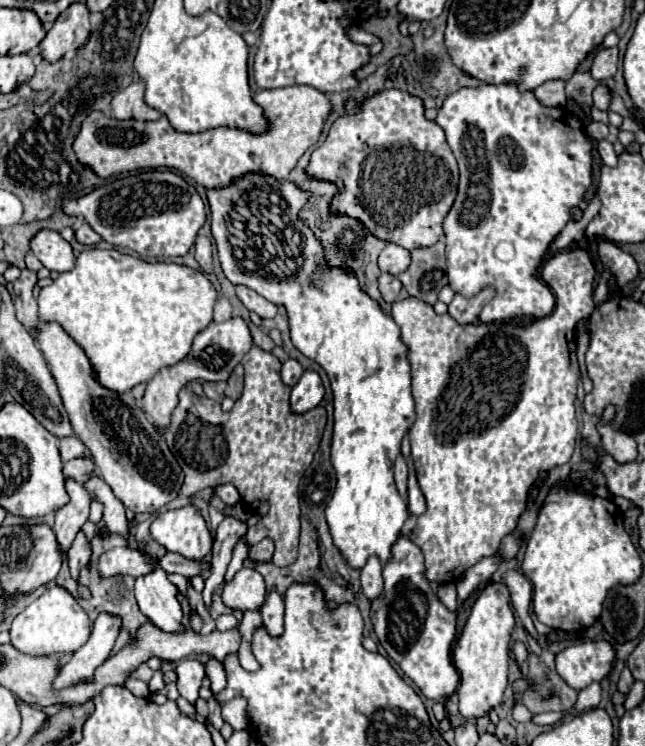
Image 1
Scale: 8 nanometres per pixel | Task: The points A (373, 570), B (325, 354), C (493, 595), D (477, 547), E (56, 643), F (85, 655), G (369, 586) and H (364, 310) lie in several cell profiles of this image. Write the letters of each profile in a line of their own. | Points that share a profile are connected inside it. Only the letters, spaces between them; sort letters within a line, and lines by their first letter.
A G
B H
C
D
E
F

